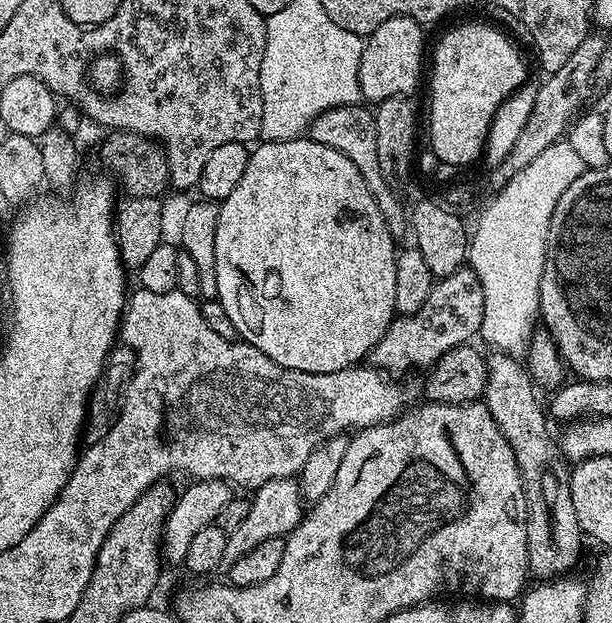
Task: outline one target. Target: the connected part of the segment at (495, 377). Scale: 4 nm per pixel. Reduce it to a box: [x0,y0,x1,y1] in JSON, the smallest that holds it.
[483,350,583,578]

